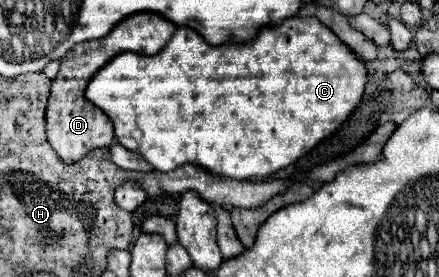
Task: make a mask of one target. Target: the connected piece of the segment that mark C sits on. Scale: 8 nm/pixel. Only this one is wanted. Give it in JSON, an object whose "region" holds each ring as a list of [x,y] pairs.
{"region":[[[294,16],[280,26],[264,28],[250,44],[210,46],[194,30],[176,28],[168,46],[154,56],[118,54],[92,76],[84,96],[112,120],[118,144],[138,152],[160,172],[190,162],[232,180],[262,180],[308,154],[362,100],[366,68],[348,50],[314,16]]]}

